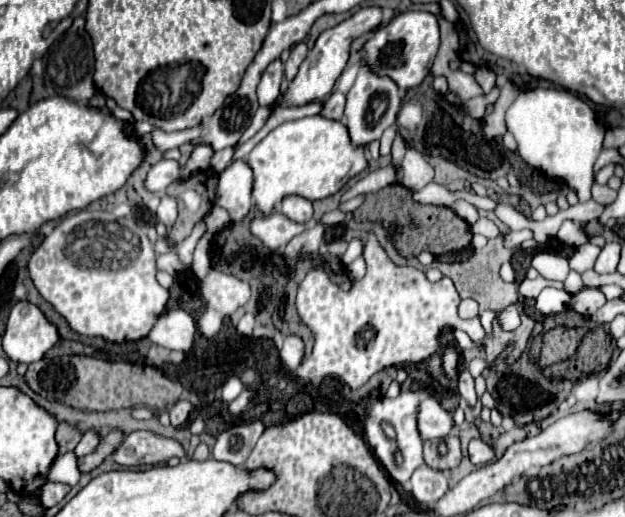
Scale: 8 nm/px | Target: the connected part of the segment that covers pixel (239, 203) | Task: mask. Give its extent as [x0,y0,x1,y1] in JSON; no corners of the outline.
[217,160,253,222]

